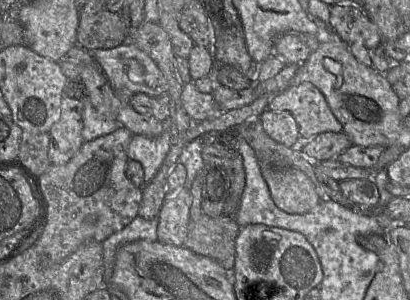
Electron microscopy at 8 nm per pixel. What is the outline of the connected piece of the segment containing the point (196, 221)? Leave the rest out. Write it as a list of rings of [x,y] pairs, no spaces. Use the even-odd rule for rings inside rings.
[[[200,172],[189,189],[192,202],[184,247],[196,254],[216,260],[226,270],[233,270],[236,238],[241,227],[232,215],[210,217],[203,212]]]

